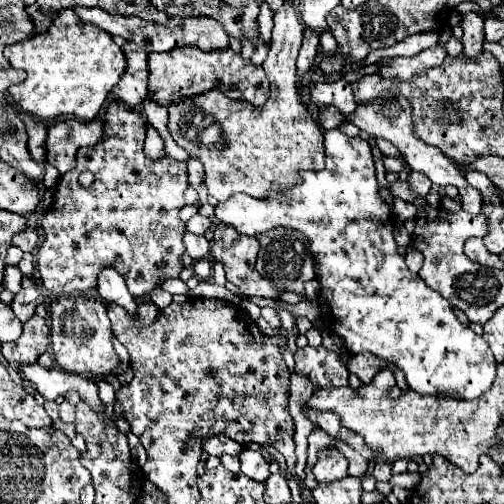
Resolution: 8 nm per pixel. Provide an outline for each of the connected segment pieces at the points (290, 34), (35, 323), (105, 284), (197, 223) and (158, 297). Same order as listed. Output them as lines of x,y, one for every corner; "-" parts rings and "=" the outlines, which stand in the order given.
285,1
273,15
273,41
267,65
271,81
271,97
265,105
255,107
247,101
225,97
219,89
197,97
183,99
177,107
169,107
169,131
179,147
193,159
203,163
207,189
217,201
225,201
233,193
247,193
255,199
265,199
269,191
283,193
301,183
299,171
321,171
325,167
323,129
301,103
295,85
295,59
303,39
303,21
293,1
=
33,315
31,321
23,325
23,335
13,343
3,343
1,351
9,367
17,371
17,365
37,363
45,347
49,347
49,327
45,319
41,319
39,315
=
103,269
97,277
97,291
107,303
121,305
127,313
137,315
137,301
129,297
129,289
123,277
115,269
=
197,213
197,215
193,215
193,217
187,221
187,230
196,235
203,235
204,232
209,229
209,225
211,226
210,220
207,219
207,221
205,221
205,219
=
157,287
155,291
151,291
149,301
151,301
151,303
155,303
159,309
163,309
163,307
167,307
167,305
171,303
171,295
169,295
167,291
163,291
161,287

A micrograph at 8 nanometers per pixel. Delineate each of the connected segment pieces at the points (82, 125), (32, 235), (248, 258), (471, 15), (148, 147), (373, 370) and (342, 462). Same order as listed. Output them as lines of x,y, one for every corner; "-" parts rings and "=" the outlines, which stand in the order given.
99,119
95,121
59,121
55,125
49,127
49,135
47,135
47,161
59,169
59,173
67,173
69,169
73,169
75,165
75,153
79,147
83,145
95,145
99,143
103,137
103,125
=
31,227
13,237
13,245
17,245
17,247
23,249
23,251
29,251
29,253
35,251
37,243
39,243
39,233
37,233
35,229
31,229
=
225,223
217,225
211,255
225,265
227,281
247,297
277,297
277,289
255,271
257,249
259,243
255,237
241,235
=
471,11
463,17
463,53
467,57
475,57
481,53
481,43
485,39
483,15
476,11
=
147,125
147,139
145,139
145,153
149,157
163,157
165,155
165,147
163,147
163,139
161,135
151,127
=
357,353
357,355
349,355
349,359
347,359
349,373
357,375
363,383
369,383
382,367
387,367
387,363
377,359
373,353
=
321,449
319,459
313,467
313,473
317,481
331,483
331,481
343,479
347,475
347,467
349,467
349,461
343,457
343,453
339,453
337,449

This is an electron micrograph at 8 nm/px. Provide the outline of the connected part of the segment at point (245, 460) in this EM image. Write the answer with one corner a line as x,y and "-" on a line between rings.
245,447
239,453
239,461
241,461
241,473
251,477
253,481
265,483
265,479
269,477
269,463
259,451
253,451
253,449

